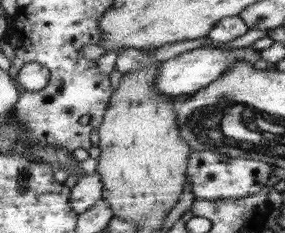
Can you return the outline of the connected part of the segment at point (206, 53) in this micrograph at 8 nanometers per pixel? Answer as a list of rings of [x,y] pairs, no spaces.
[[[203,46],[186,51],[173,59],[163,61],[162,65],[156,73],[156,81],[154,86],[164,94],[170,96],[190,95],[198,92],[200,89],[207,87],[209,84],[217,81],[238,59],[244,59],[248,63],[255,63],[262,57],[259,50],[253,47],[246,48],[212,48],[211,46]]]

